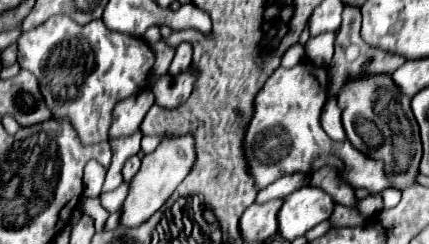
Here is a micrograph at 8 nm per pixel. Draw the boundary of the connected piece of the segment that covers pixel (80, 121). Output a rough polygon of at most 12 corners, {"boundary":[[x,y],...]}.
{"boundary":[[102,20],[22,32],[20,68],[84,144],[146,90],[154,52]]}

